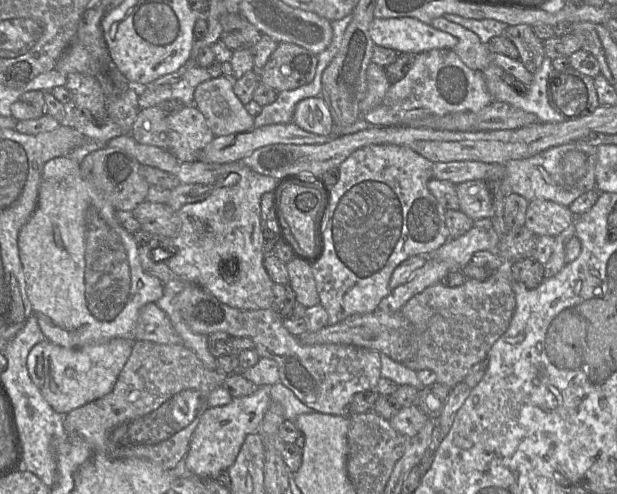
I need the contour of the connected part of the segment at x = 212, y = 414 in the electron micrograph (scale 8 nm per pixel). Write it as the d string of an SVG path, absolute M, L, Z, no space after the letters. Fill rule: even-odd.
M270 386L259 387L249 396L233 398L227 405L209 407L203 413L186 454L189 474L201 478L216 478L234 464L247 435L259 432L264 415L272 402Z

